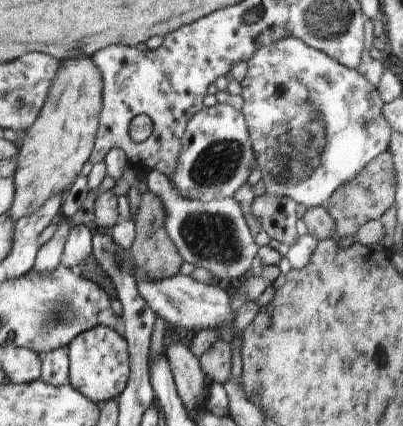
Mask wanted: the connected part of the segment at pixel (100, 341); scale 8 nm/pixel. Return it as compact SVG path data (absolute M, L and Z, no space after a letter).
M98 324L92 329L78 334L70 341L69 383L95 404L113 400L125 390L129 380L129 351L127 341L115 329Z

